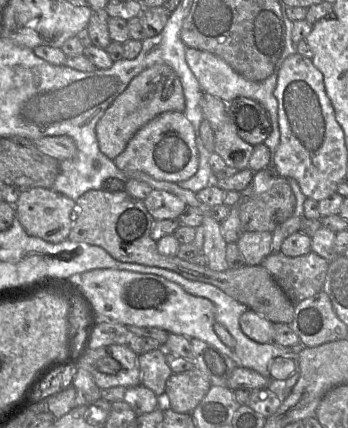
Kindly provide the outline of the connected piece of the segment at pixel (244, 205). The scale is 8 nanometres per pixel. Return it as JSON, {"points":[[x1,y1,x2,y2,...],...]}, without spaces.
{"points":[[272,166,254,173,252,181,239,192,236,204,242,232,273,232,274,229,293,215,295,195,287,178,280,176]]}

